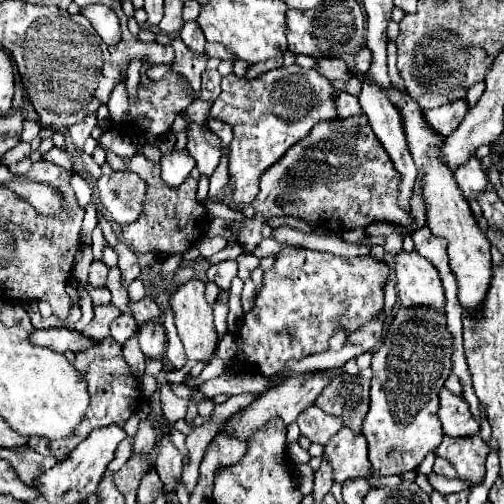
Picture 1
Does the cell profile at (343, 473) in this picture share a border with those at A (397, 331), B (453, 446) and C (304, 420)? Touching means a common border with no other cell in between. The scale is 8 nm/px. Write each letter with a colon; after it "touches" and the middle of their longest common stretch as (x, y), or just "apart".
A: touches (367, 453)
B: apart
C: touches (334, 435)

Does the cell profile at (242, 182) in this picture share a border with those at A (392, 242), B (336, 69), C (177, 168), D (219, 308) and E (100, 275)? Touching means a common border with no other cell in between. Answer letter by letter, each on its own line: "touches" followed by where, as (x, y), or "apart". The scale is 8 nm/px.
A: apart
B: touches (326, 79)
C: apart
D: apart
E: apart

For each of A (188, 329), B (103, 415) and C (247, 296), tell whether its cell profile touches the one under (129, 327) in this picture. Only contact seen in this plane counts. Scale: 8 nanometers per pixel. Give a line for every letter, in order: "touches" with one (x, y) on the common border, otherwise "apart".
A: apart
B: touches (115, 340)
C: apart

